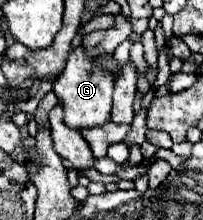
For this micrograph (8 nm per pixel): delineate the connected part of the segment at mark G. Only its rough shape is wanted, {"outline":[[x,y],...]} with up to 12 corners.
{"outline":[[70,52],[54,94],[70,128],[110,120],[114,76]]}

